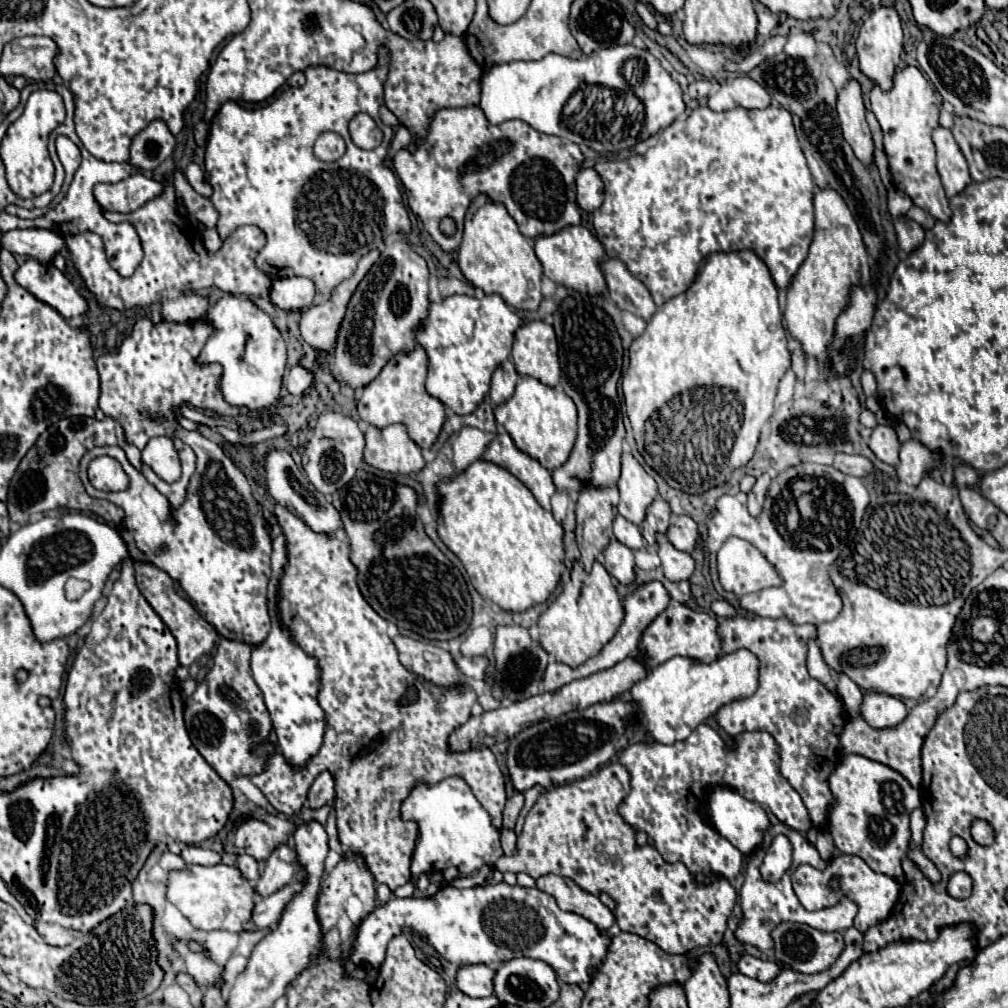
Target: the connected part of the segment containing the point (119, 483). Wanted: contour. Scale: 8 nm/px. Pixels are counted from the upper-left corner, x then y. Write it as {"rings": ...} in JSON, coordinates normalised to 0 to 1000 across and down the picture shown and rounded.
{"rings":[[[110,452],[94,454],[88,460],[88,476],[96,486],[104,488],[118,488],[126,484],[126,470]]]}

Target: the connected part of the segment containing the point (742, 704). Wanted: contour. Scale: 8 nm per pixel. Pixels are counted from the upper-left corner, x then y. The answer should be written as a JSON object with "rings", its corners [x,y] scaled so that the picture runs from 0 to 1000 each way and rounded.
{"rings":[[[731,611],[715,615],[713,629],[717,633],[715,649],[741,643],[755,655],[753,683],[749,690],[717,700],[711,706],[713,720],[723,730],[731,730],[739,724],[765,726],[775,742],[775,768],[797,792],[807,819],[811,823],[816,821],[828,796],[822,784],[822,770],[832,758],[832,730],[840,718],[840,708],[834,692],[820,685],[816,677],[801,669],[801,635],[811,633],[811,621],[791,621],[781,613]]]}

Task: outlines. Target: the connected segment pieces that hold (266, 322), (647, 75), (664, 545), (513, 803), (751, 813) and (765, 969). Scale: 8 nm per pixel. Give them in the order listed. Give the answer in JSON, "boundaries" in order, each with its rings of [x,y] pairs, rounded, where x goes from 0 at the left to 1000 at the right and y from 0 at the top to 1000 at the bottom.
{"boundaries":[[[[239,294],[219,296],[207,308],[205,317],[213,323],[213,331],[199,347],[197,359],[217,359],[221,363],[221,395],[227,401],[245,403],[249,407],[273,401],[279,391],[279,375],[285,361],[285,341],[271,317],[249,298]]],[[[622,44],[592,50],[590,54],[576,60],[543,54],[541,58],[529,62],[493,63],[479,73],[475,107],[487,123],[497,123],[501,119],[513,117],[539,133],[551,133],[563,141],[580,143],[600,153],[628,147],[632,141],[642,139],[654,129],[666,125],[668,119],[680,109],[680,101],[676,85],[664,75],[656,62],[644,50],[634,50]]],[[[660,532],[654,534],[654,554],[658,558],[660,573],[664,573],[666,577],[684,575],[684,571],[689,565],[689,558],[686,550],[672,546]]],[[[511,786],[511,788],[507,788],[507,792],[503,794],[503,798],[501,798],[501,802],[499,802],[499,819],[503,821],[503,823],[509,823],[511,821],[511,813],[513,813],[513,810],[515,810],[515,806],[517,806],[519,802],[519,786],[515,788],[515,786]]],[[[719,780],[707,784],[703,792],[703,808],[705,808],[705,815],[711,821],[711,825],[717,827],[717,831],[721,831],[737,847],[745,847],[757,835],[757,827],[763,821],[763,810],[751,796],[741,794],[729,784],[719,782]]],[[[737,948],[731,954],[731,960],[735,966],[739,966],[743,970],[751,970],[755,974],[767,974],[769,968],[777,962],[771,954],[759,954],[759,952],[753,952],[747,948]]]]}

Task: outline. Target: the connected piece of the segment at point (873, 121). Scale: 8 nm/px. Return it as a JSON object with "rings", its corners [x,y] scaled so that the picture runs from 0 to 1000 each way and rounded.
{"rings":[[[864,109],[860,111],[860,121],[864,125],[864,133],[866,133],[866,139],[868,139],[868,147],[876,149],[876,131],[874,131],[874,125],[872,125],[872,121],[870,121],[870,117],[868,117],[868,113]]]}

